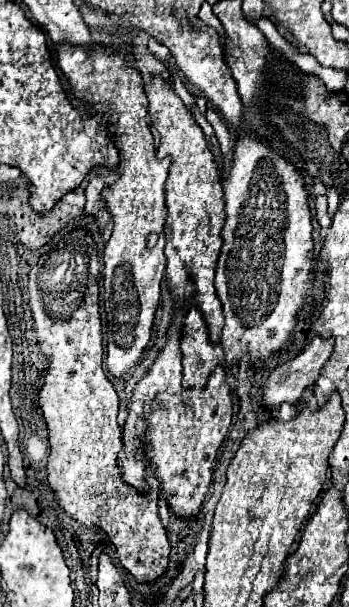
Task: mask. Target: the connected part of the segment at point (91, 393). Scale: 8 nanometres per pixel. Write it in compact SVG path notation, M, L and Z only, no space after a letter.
M37 288L29 294L29 300L30 296L38 350L46 360L44 386L38 396L50 438L48 482L56 492L60 506L72 518L86 526L98 526L110 536L122 566L136 576L138 582L152 582L166 570L170 544L166 528L158 516L158 480L154 468L150 464L146 466L146 484L150 490L138 492L124 484L122 468L118 466L122 430L116 420L118 394L104 372L100 290L88 292L89 305L80 306L76 314L64 318L64 322L44 314L44 304Z

